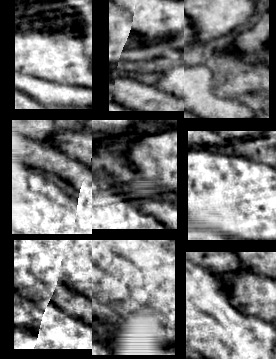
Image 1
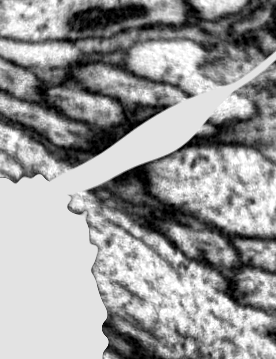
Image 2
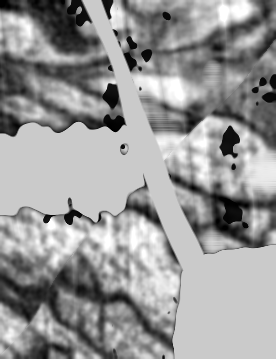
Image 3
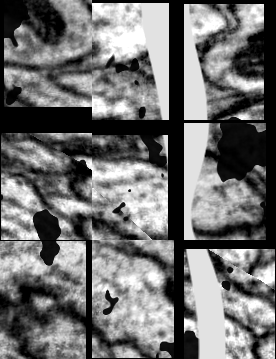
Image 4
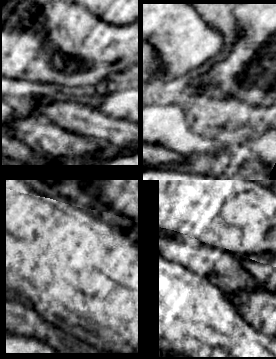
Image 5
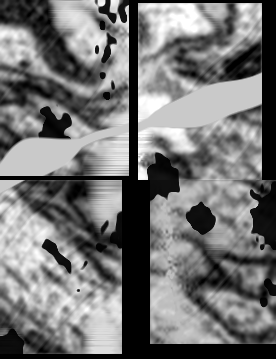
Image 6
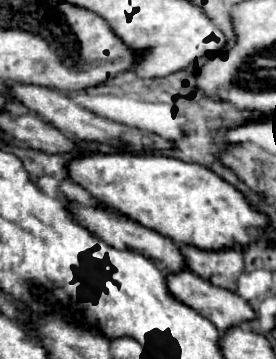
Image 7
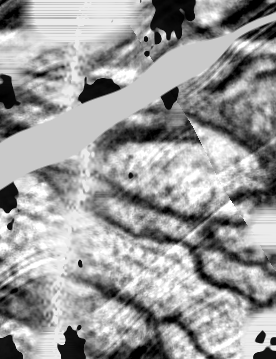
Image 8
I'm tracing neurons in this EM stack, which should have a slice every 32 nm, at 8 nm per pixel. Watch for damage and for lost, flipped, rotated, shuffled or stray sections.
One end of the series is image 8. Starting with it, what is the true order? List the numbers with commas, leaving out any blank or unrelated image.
8, 4, 7, 3, 6, 5, 1, 2

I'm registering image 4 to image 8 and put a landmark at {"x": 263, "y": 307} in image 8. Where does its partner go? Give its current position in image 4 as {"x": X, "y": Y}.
{"x": 259, "y": 338}

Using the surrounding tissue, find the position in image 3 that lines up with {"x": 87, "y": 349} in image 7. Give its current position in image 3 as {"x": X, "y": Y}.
{"x": 83, "y": 306}

